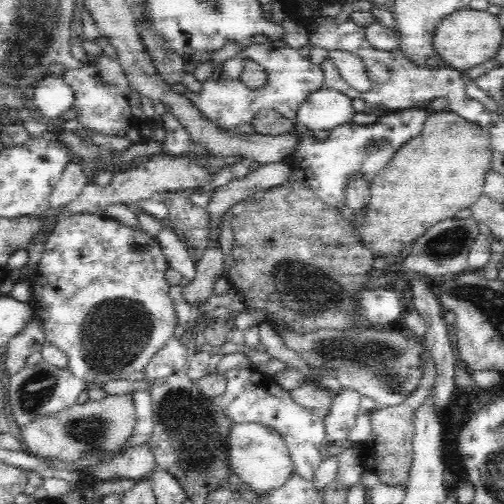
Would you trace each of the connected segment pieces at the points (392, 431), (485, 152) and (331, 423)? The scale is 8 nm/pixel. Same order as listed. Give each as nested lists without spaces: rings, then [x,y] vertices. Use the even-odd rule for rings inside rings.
[[[426,351],[424,356],[426,362],[423,377],[418,388],[406,397],[404,402],[396,406],[375,409],[370,412],[372,434],[370,438],[360,445],[360,457],[364,470],[374,473],[379,479],[379,483],[386,486],[405,486],[410,478],[409,470],[413,461],[413,440],[415,437],[414,416],[418,408],[430,394],[434,388],[434,380],[436,378],[436,365],[430,352]]]
[[[454,112],[428,113],[423,129],[418,133],[418,136],[411,138],[406,144],[403,144],[394,153],[392,160],[390,160],[371,182],[369,186],[370,204],[366,206],[366,210],[360,212],[360,214],[354,214],[351,226],[354,230],[356,229],[356,236],[359,238],[360,242],[362,242],[362,245],[370,251],[374,250],[376,254],[382,254],[384,257],[387,257],[388,254],[396,254],[396,258],[401,251],[410,246],[413,241],[416,241],[421,235],[424,235],[432,226],[438,224],[438,222],[455,218],[458,212],[470,209],[476,203],[478,197],[484,195],[486,173],[491,169],[492,151],[494,150],[491,147],[489,138],[490,133],[485,128],[480,128],[478,124],[468,122]]]
[[[340,388],[334,396],[329,413],[323,419],[325,426],[325,442],[339,443],[346,440],[350,429],[354,426],[356,414],[360,410],[360,393]]]

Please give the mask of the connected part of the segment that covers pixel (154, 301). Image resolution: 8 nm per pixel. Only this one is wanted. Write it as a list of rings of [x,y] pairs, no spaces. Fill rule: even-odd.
[[[68,208],[60,210],[58,222],[54,230],[50,233],[40,264],[37,271],[30,278],[30,290],[32,298],[29,300],[30,310],[33,310],[39,318],[39,323],[46,333],[46,343],[56,346],[68,357],[67,368],[78,378],[82,379],[88,386],[108,382],[108,380],[118,380],[118,378],[129,379],[133,372],[144,371],[150,359],[154,357],[166,344],[170,338],[174,337],[177,326],[176,310],[174,300],[170,298],[170,287],[165,278],[165,273],[169,268],[162,246],[155,238],[150,236],[142,228],[128,228],[122,222],[98,214],[73,214]]]

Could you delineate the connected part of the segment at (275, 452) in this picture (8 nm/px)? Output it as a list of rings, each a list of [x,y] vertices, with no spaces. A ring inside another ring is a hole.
[[[233,423],[230,434],[226,438],[226,451],[228,451],[228,467],[233,477],[237,481],[240,479],[257,495],[265,495],[268,492],[274,492],[276,488],[282,488],[295,472],[295,466],[284,439],[278,432],[260,423]]]

